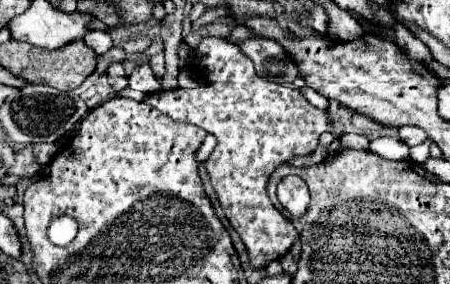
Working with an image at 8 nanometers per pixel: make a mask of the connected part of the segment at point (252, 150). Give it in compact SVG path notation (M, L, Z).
M206 37L202 39L200 47L196 49L192 67L204 68L205 80L208 85L200 89L176 89L166 91L164 95L148 95L146 103L156 107L174 121L190 123L212 133L218 143L206 163L210 181L214 185L216 197L230 219L232 227L240 233L242 241L246 243L246 249L250 253L250 263L254 267L260 267L264 263L270 263L272 259L282 257L290 245L298 239L298 231L294 229L292 221L286 219L268 199L266 195L266 181L272 175L272 171L286 163L288 159L296 156L310 155L318 147L318 137L328 131L328 117L324 111L312 107L298 89L284 87L278 83L270 83L256 75L254 63L242 55L240 47L236 43L230 43L222 37Z

